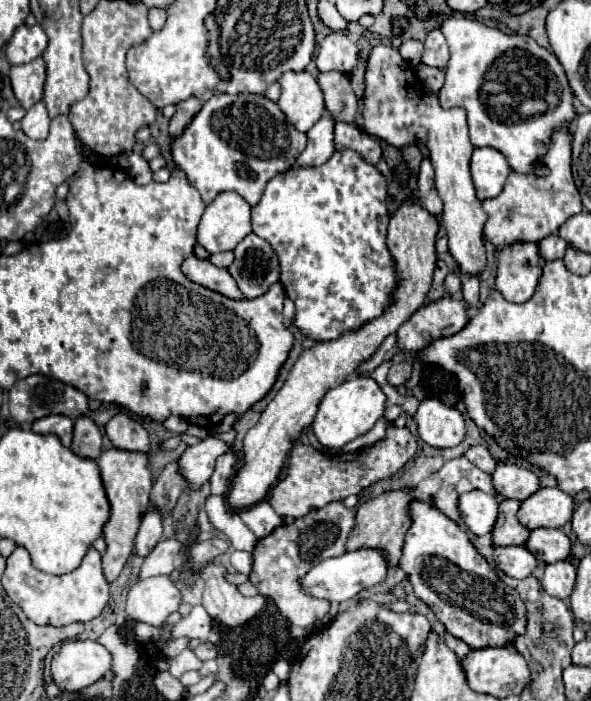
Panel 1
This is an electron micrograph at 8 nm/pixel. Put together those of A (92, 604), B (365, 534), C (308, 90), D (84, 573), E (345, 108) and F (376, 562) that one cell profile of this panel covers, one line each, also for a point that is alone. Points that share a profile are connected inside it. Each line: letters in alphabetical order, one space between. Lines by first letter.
A D
B
C
E
F

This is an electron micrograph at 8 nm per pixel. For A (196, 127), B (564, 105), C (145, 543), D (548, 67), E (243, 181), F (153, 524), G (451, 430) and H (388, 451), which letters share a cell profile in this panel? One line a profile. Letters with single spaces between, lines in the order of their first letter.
A E
B D
C F
G
H

